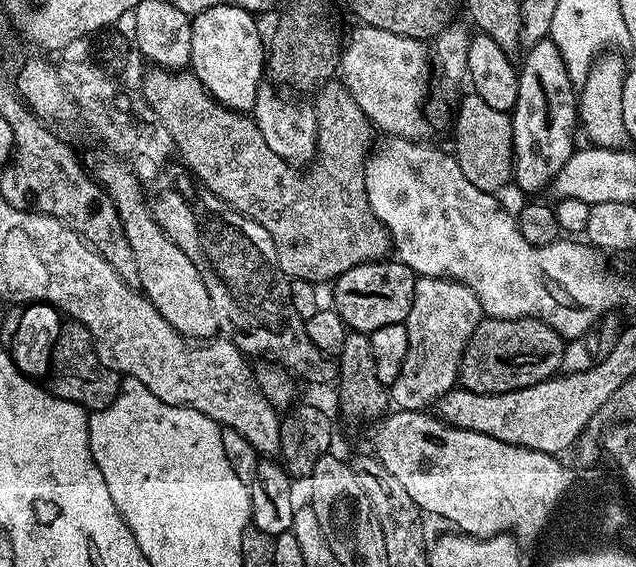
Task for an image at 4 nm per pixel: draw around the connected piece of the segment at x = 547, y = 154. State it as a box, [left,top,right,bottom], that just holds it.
[512,37,580,191]

